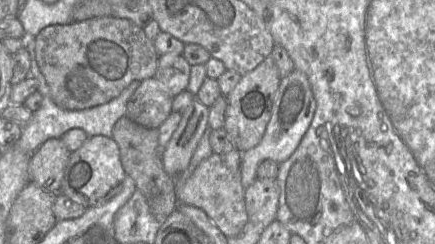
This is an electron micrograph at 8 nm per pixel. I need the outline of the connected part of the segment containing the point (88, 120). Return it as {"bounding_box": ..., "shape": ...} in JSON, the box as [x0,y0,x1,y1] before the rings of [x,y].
{"bounding_box":[16,37,141,155],"shape":[[[25,37],[25,46],[30,55],[30,77],[38,81],[38,91],[42,95],[42,104],[33,113],[31,120],[23,127],[22,136],[16,143],[16,148],[23,153],[32,155],[45,141],[52,138],[61,138],[71,129],[82,129],[89,137],[98,135],[112,137],[115,123],[126,116],[127,103],[141,82],[132,82],[118,97],[108,103],[84,110],[65,110],[58,107],[51,97],[50,88],[35,60],[33,40]]]}

